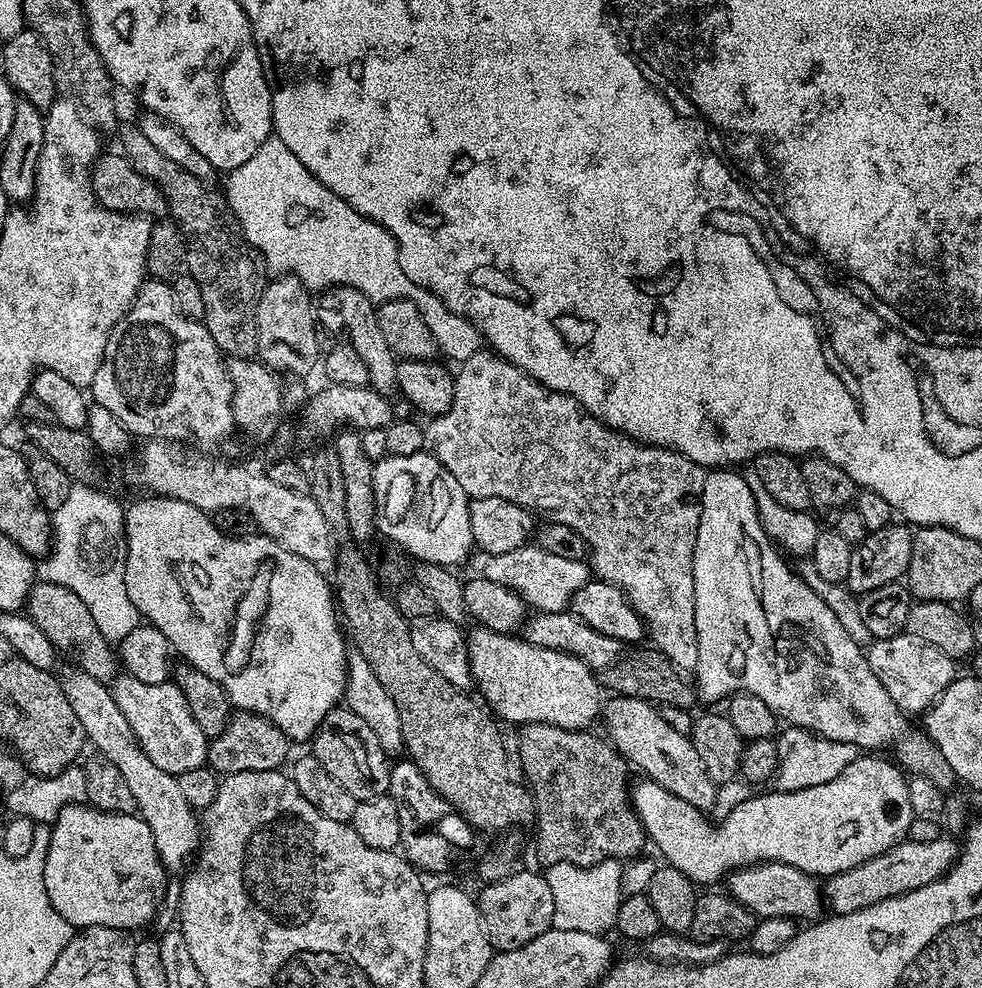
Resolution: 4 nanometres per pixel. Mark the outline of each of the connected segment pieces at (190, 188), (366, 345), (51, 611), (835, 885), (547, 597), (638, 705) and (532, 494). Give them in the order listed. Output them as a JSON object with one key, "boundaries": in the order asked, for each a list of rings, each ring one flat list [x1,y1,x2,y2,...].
{"boundaries":[[[138,126,124,132,128,143,126,155,132,161,134,170,150,182,154,182,168,199,168,216,175,220,184,235,184,245,188,247,186,272,202,286,204,318,210,338,220,347,225,357,257,355,256,311,258,298,266,283,266,265,259,248,255,248,244,237,238,218,228,205,228,197,223,191,215,192,211,183,200,180,194,174,182,170,166,154,160,153,150,143,150,138,142,134]],[[337,284,335,288,325,288,319,296,319,323,344,332,347,343,352,344,354,350,358,350,358,355,362,357,362,362,366,362,369,385,377,388,379,392,391,393,396,388,398,358,392,353,390,346,386,346,386,334,382,334,382,330,378,327,377,305,369,296,362,294,362,290,354,290,354,286,345,284]],[[41,579,29,590,26,614,41,628,42,634,50,638,56,649,63,653,73,652,80,659,79,671,90,674,90,678,98,678,98,682,106,685,111,685,121,675,122,665,117,653,108,649,111,648,110,642,102,638,102,630,98,630,90,610,83,604,82,598,74,594,74,590,66,590,66,586,58,586,54,582]],[[942,834,934,842,914,842,905,839,895,844,890,850,870,858,870,862,862,862,850,870,827,877,822,891,829,913,841,916,854,914,854,910,862,910,866,906,874,906,886,898,894,898,906,894,910,890,918,890,918,886,926,886,935,880,941,880,960,854,961,845,947,840]],[[535,546,510,550,510,554,490,554,481,561,479,575,516,592,525,605,536,612,565,611,571,605,574,594,590,579,590,568,584,560,546,554,546,550]],[[629,696,611,697,612,701,602,708,602,721,607,739,611,741,617,752,629,765,641,768,643,775,653,780,659,788,670,790,690,806,701,810,712,810,716,807,717,784,706,774,706,766,702,758,698,758,698,750,694,750,691,739,679,732,676,724,667,724,663,713,657,705,646,700]],[[478,350,459,365,460,373,454,376,454,402,443,416,433,416,427,421,426,436,434,447,434,454,446,470,458,481,458,486,469,498,506,498,518,506,527,508,533,514,539,514,548,520,557,520,570,530,574,530,586,542,587,555,590,557,590,568,597,580,608,580,621,588,628,601,634,606,639,616,644,618,647,635,652,636,651,643,675,668,688,674,695,669,698,662,698,634,694,626,694,542,698,534,700,521,700,499,704,489,705,469,695,464,690,458,678,454,673,448,658,448,655,444,639,444,630,439,625,432,616,432,596,417,581,408,580,403,561,392,555,392,533,378,527,376,518,366,503,360,491,350]]]}

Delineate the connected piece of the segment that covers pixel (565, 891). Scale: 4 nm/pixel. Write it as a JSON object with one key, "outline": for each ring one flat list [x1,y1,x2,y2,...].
{"outline":[[603,860,583,868,577,864,558,862,547,865,550,894,554,894,552,927,558,930,582,930,582,934,604,936,616,927,622,893,620,879,624,873,621,861]]}

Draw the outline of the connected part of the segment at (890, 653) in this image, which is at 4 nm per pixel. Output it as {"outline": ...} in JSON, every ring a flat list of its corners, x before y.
{"outline":[[901,634,885,640,873,640,867,645,866,655,870,670,874,672,886,694,890,694,892,701,905,714,927,713,932,703,946,690,946,686,950,686,950,682,958,676,957,661,953,657,917,636]]}

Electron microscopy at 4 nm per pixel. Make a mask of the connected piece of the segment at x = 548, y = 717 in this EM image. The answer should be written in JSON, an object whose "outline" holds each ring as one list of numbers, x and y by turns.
{"outline":[[481,626,473,629,465,639,473,683,498,718,515,726,537,723,583,731,599,717,602,708,599,679,576,656,536,647,511,633,502,634]]}

